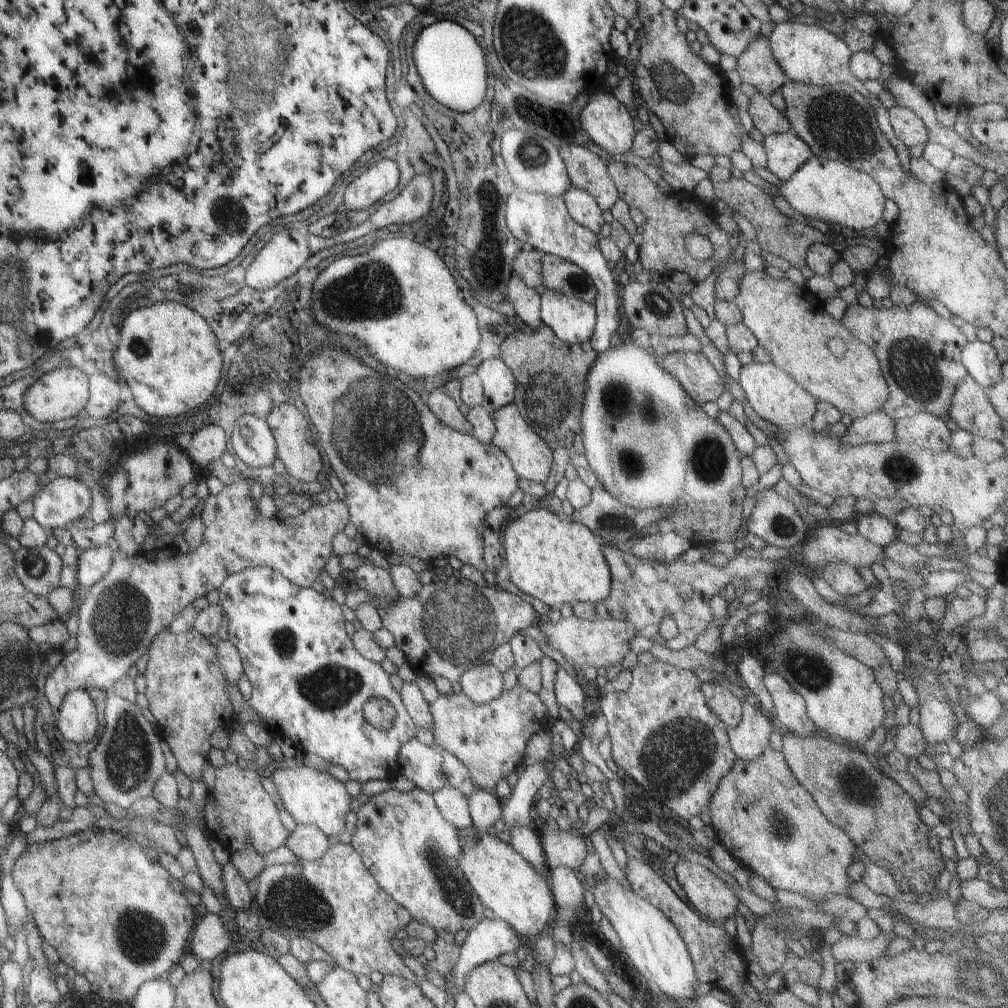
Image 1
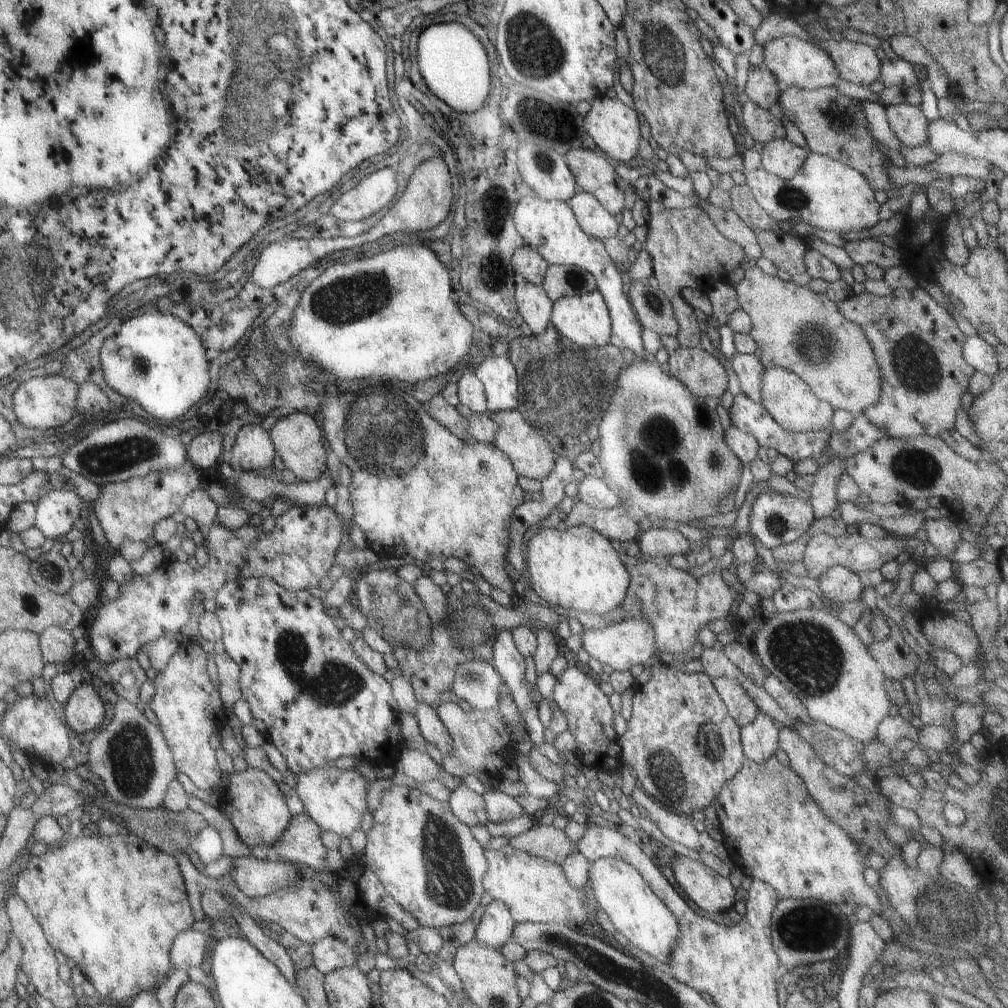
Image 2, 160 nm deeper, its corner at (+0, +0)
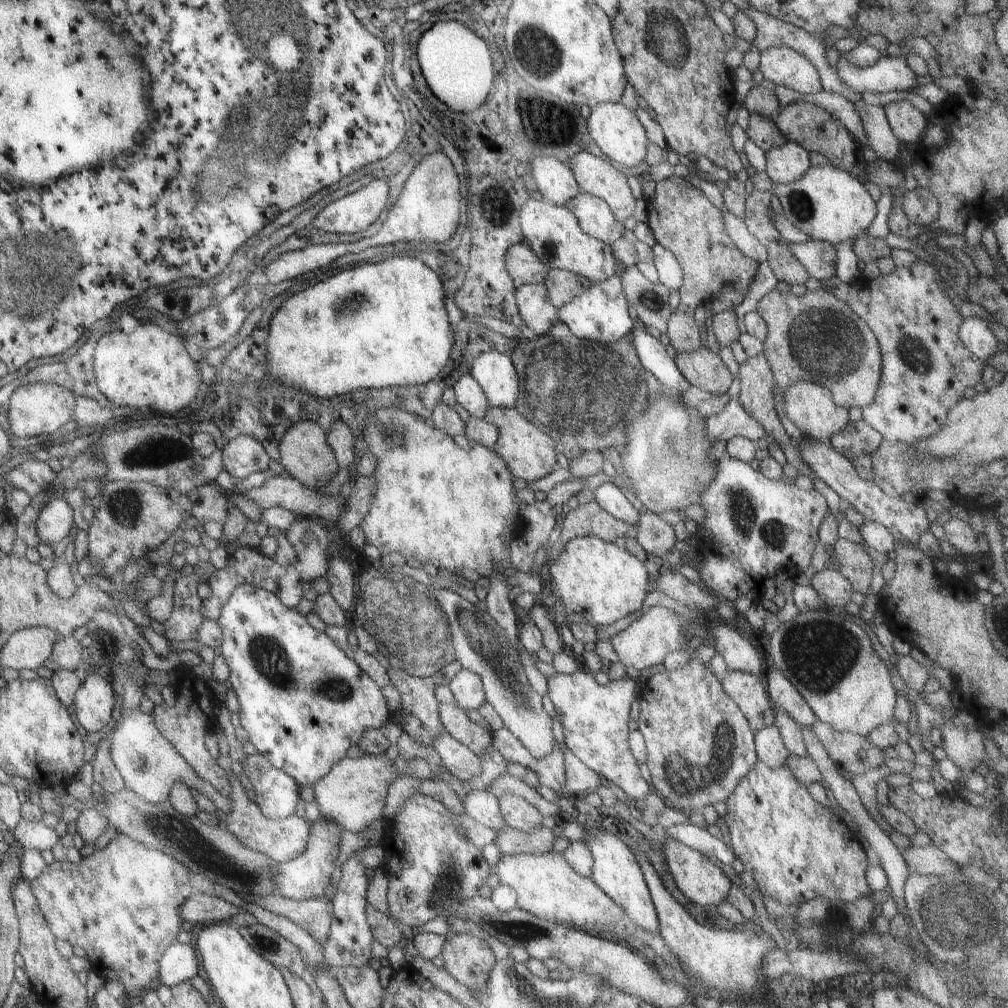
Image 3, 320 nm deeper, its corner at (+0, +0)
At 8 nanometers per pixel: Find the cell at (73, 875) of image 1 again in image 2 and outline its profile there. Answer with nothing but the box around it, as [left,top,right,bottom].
[11,832,195,1006]

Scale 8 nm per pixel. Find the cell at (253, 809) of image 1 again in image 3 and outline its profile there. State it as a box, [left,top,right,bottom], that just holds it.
[244,755,299,819]

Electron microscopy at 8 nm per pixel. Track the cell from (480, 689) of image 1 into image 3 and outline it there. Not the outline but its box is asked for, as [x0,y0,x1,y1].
[447,668,486,710]

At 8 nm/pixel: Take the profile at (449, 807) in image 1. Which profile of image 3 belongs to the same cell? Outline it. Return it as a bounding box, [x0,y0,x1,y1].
[461,789,505,829]

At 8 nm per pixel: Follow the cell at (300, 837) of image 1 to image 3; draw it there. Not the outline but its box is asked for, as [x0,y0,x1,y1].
[222,771,308,863]

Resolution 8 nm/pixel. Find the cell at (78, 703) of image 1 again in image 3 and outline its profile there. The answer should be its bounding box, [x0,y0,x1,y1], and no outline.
[71,671,113,732]

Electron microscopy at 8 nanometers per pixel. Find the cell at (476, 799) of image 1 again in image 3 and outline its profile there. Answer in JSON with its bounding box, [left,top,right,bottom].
[497,793,542,832]

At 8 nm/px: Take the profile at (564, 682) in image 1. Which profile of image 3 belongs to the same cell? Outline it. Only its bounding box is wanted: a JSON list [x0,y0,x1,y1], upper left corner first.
[546,667,651,799]

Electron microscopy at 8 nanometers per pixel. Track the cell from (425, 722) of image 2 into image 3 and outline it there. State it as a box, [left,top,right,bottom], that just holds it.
[430,733,481,781]

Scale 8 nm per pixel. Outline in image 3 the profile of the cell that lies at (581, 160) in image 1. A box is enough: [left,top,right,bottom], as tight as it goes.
[566,151,635,224]

